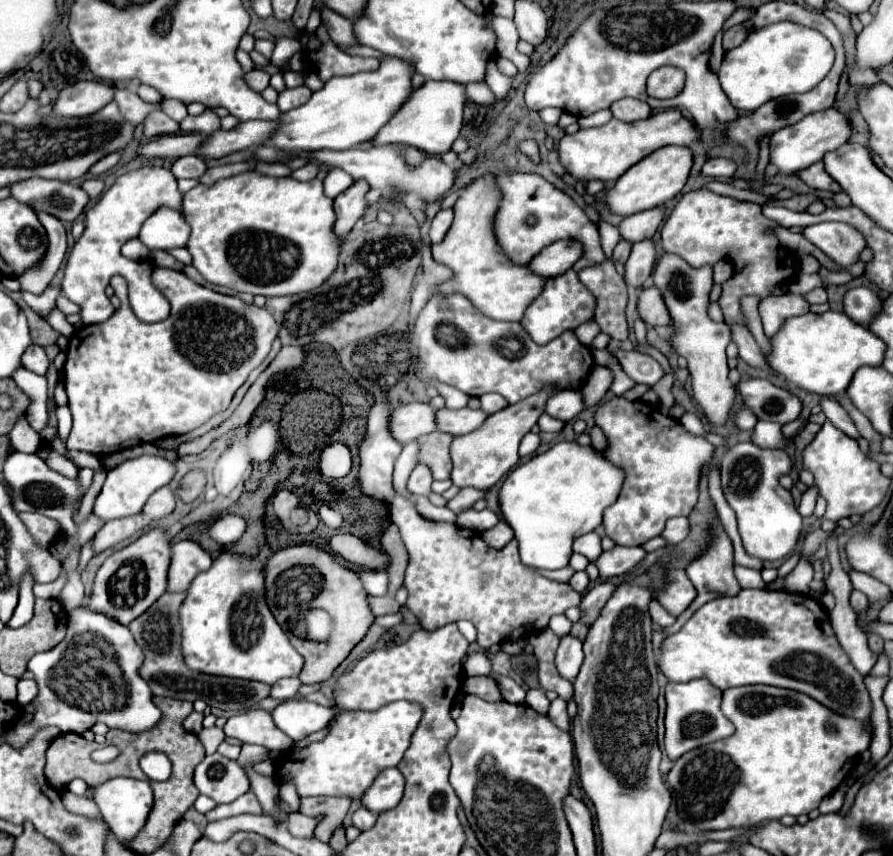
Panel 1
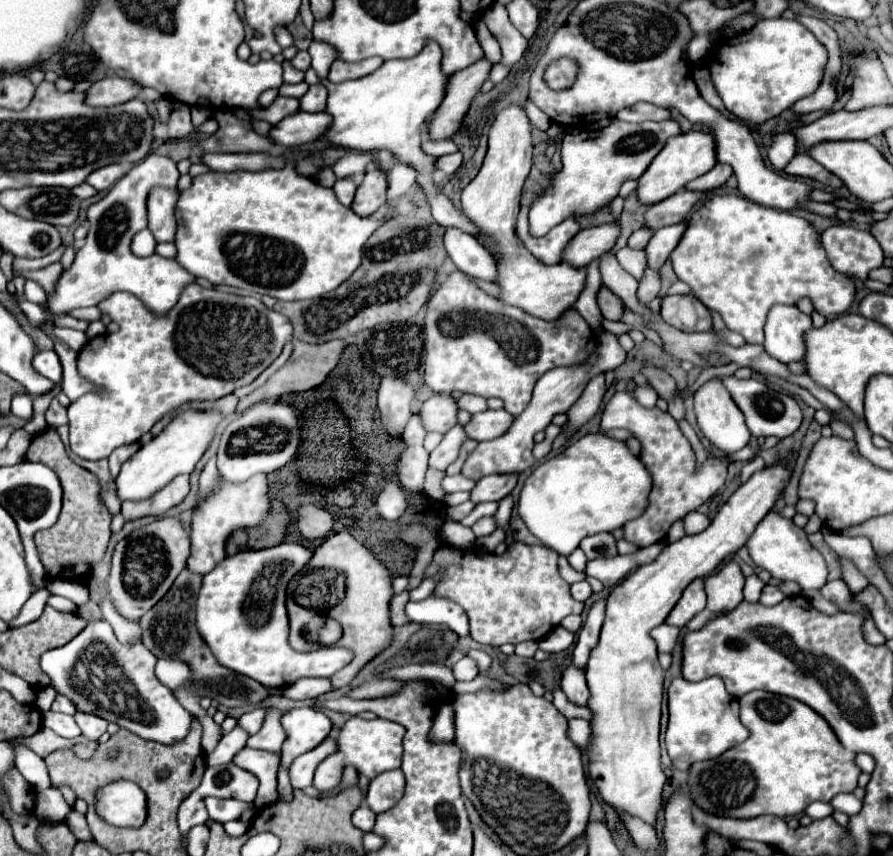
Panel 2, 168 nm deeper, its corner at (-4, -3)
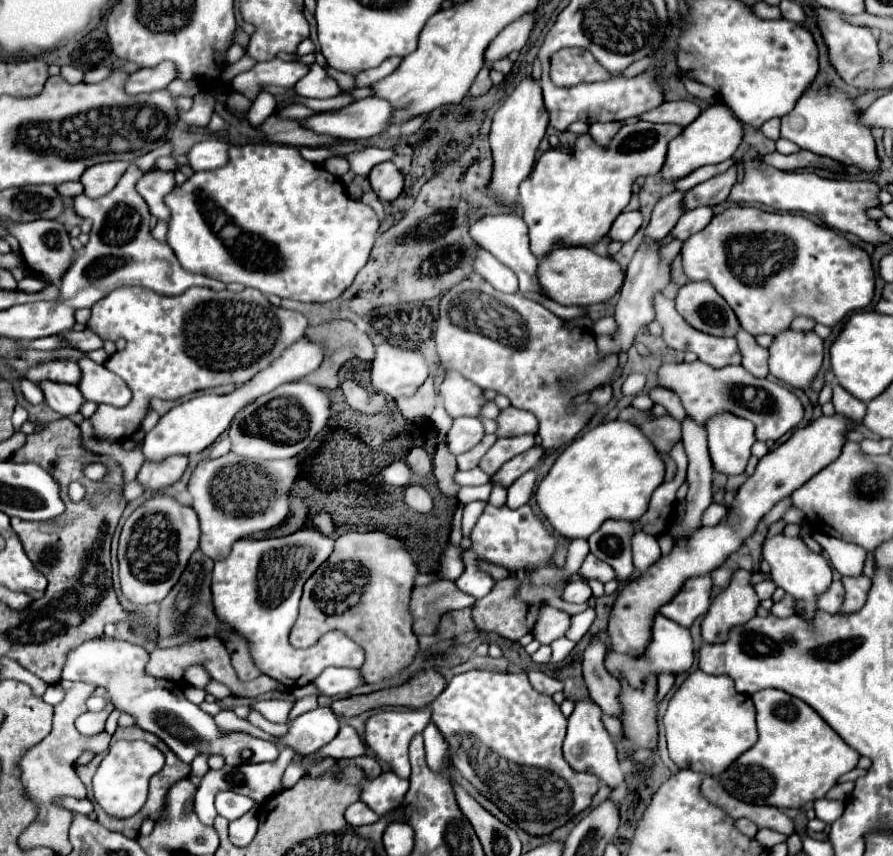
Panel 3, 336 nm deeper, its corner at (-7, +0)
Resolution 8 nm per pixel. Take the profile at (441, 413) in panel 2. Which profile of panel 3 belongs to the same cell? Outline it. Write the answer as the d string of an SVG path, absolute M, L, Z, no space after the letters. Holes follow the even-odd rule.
M446 372L446 378L440 384L440 402L452 418L458 418L478 416L480 406L486 400L478 386L474 386L456 372Z

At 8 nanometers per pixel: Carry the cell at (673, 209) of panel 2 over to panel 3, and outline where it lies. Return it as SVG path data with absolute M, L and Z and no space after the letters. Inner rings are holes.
M732 166L732 170L718 174L710 180L706 180L704 184L698 184L696 188L688 190L684 194L684 210L694 210L698 206L716 206L720 202L724 202L730 194L730 188L736 182L736 166Z

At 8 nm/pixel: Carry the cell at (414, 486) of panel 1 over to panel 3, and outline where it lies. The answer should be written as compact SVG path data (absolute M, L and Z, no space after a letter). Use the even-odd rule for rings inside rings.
M456 418L448 436L446 436L446 444L448 444L448 450L458 456L458 454L464 454L466 450L474 448L484 436L484 428L482 428L482 422L478 418Z

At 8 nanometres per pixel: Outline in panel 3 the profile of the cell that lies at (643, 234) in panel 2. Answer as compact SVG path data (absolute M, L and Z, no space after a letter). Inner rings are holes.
M672 192L664 196L652 210L652 218L644 230L644 236L650 240L662 240L668 236L672 226L682 216L682 192Z

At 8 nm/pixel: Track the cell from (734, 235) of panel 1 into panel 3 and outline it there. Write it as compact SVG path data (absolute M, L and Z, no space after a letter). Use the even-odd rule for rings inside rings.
M728 206L710 224L688 238L682 246L682 268L690 280L710 282L724 296L740 326L752 336L778 334L796 316L812 316L816 322L834 326L854 310L866 308L874 296L874 272L870 256L836 234L832 228L812 222L800 214L764 212L754 206Z

